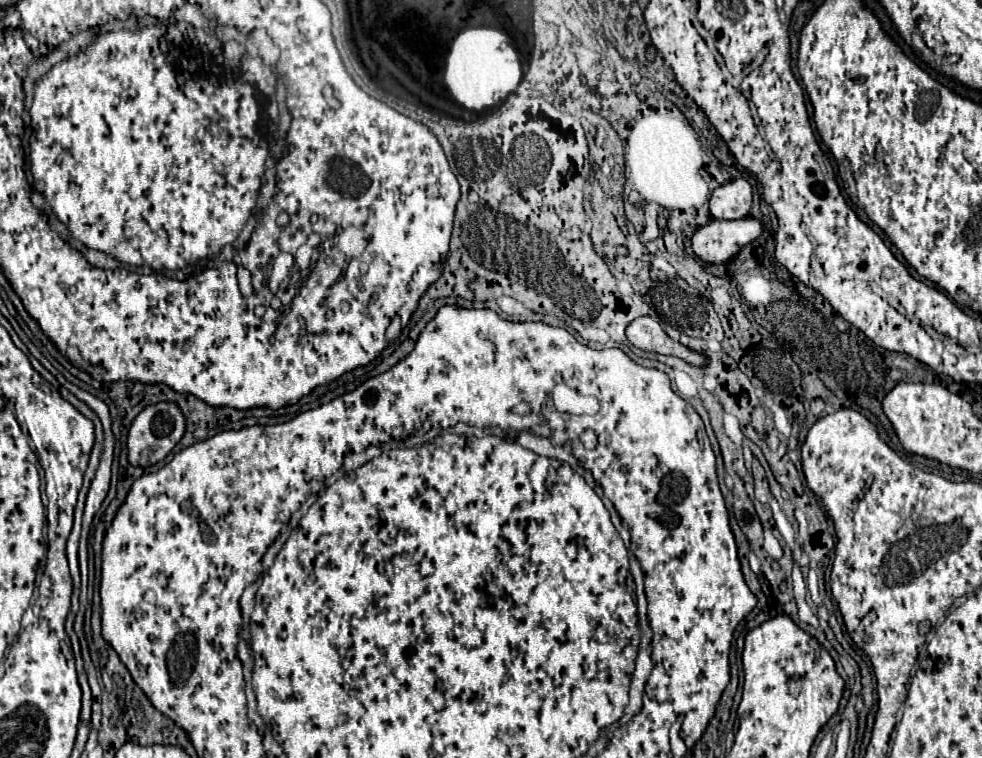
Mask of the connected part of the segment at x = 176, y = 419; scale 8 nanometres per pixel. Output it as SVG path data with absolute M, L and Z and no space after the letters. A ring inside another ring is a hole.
M157 402L139 412L129 428L127 448L129 462L139 466L141 454L145 448L157 446L149 456L149 464L161 462L185 434L185 416L179 404L175 402Z

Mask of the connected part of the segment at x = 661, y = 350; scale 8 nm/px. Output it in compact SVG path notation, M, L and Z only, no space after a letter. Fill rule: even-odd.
M641 316L635 318L629 326L627 326L627 340L647 352L657 352L657 354L667 354L667 356L677 356L681 360L685 360L687 364L699 366L699 368L707 368L709 366L709 358L693 348L687 348L675 340L671 340L665 330L661 328L661 324L657 320L653 320L651 316Z

